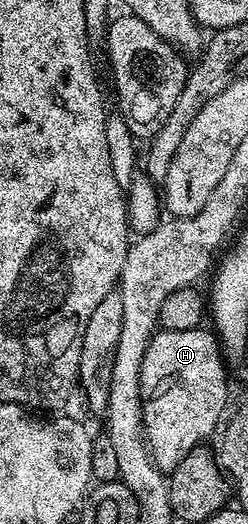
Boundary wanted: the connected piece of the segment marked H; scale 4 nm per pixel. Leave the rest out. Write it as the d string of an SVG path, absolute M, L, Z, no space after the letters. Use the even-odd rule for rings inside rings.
M204 326L182 331L161 329L153 336L141 366L141 422L149 452L160 471L174 471L187 453L206 442L217 422L219 427L226 414L229 383L221 344L212 330Z

